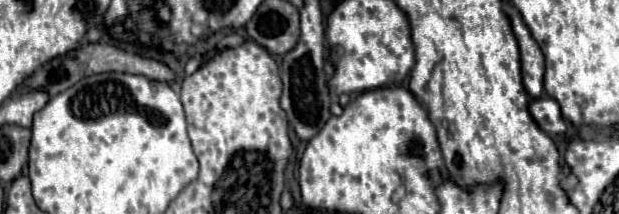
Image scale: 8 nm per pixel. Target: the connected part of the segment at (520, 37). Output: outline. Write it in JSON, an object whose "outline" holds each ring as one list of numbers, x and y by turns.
{"outline":[[521,16,511,18,511,30,519,44,521,76,523,86,531,98,537,98,543,92,543,72,545,72,545,58,531,38,529,28,523,24]]}

